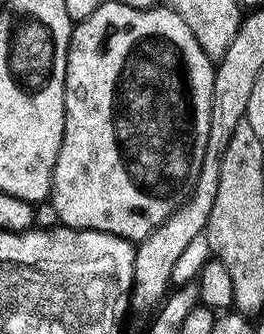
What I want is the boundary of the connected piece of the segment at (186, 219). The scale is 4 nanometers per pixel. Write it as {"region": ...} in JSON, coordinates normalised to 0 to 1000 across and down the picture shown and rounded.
{"region":[[[803,437],[803,449],[784,449],[773,461],[769,479],[754,494],[742,536],[731,554],[735,590],[720,605],[686,614],[670,635],[648,647],[644,659],[614,671],[591,692],[564,707],[561,716],[527,728],[515,746],[511,778],[511,850],[500,874],[496,925],[515,937],[568,934],[580,937],[640,883],[652,847],[640,850],[674,802],[674,790],[746,716],[758,719],[761,707],[777,698],[784,665],[795,659],[803,617],[814,614],[818,584],[830,581],[833,509],[841,506],[841,473],[826,464],[826,443]]]}

